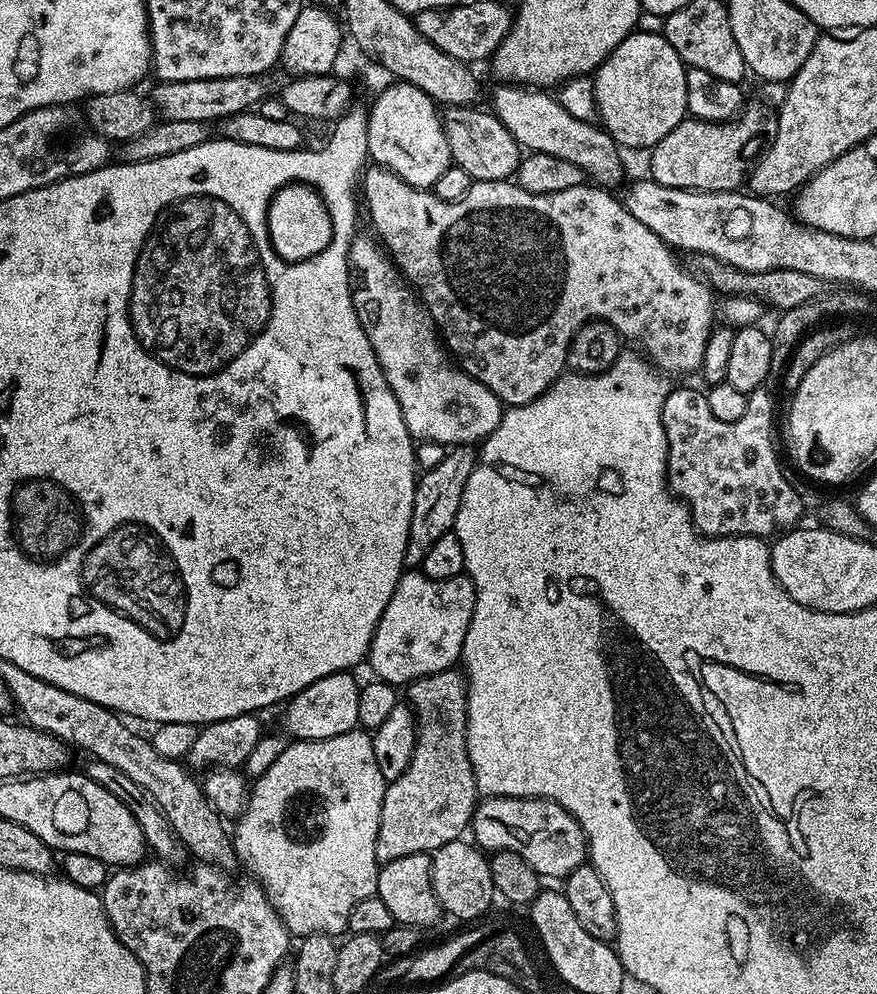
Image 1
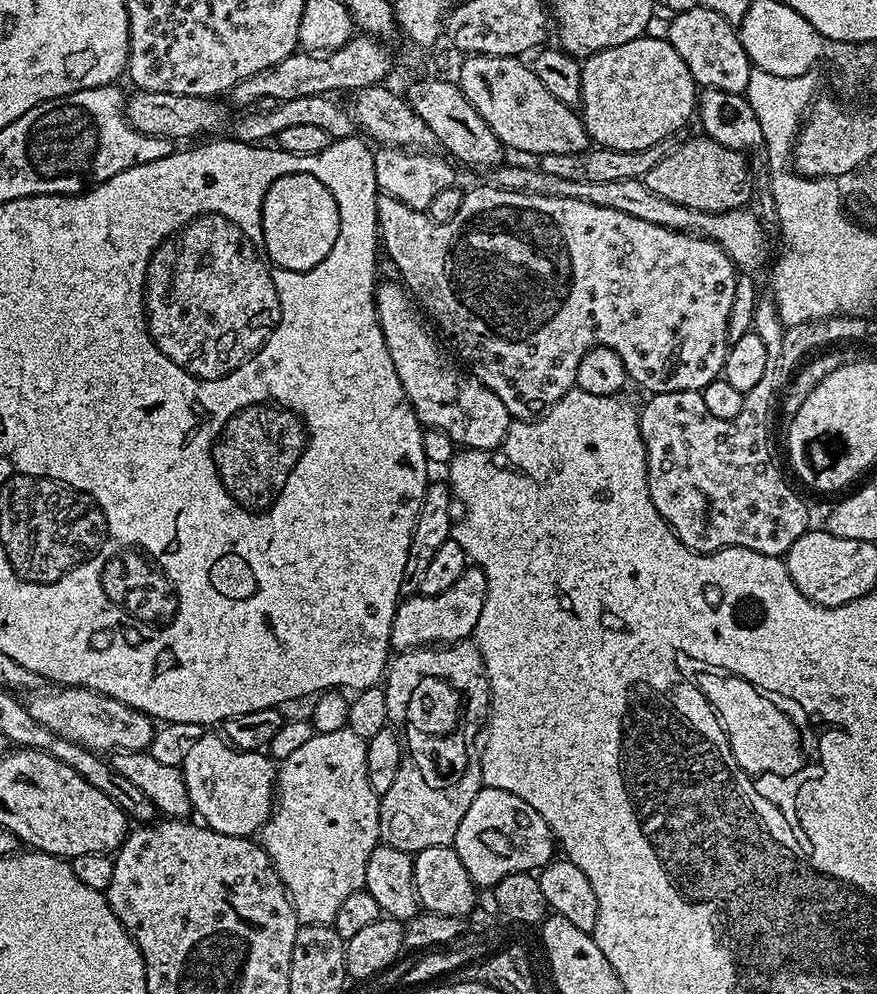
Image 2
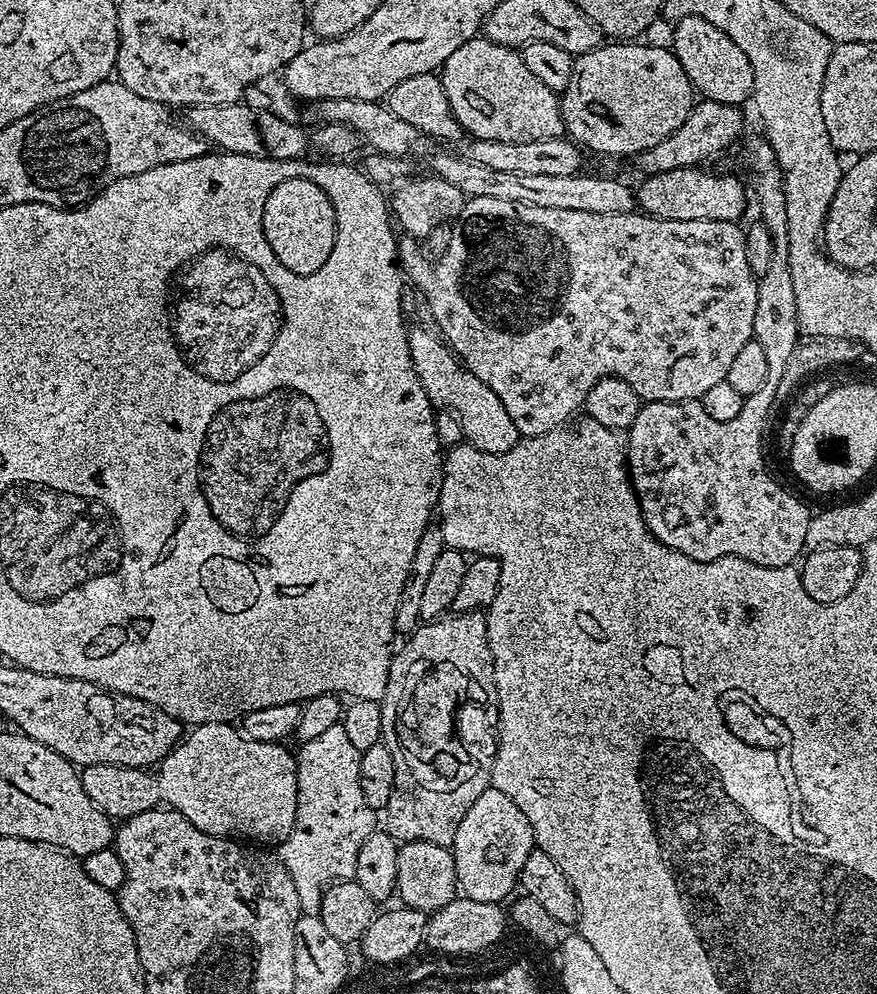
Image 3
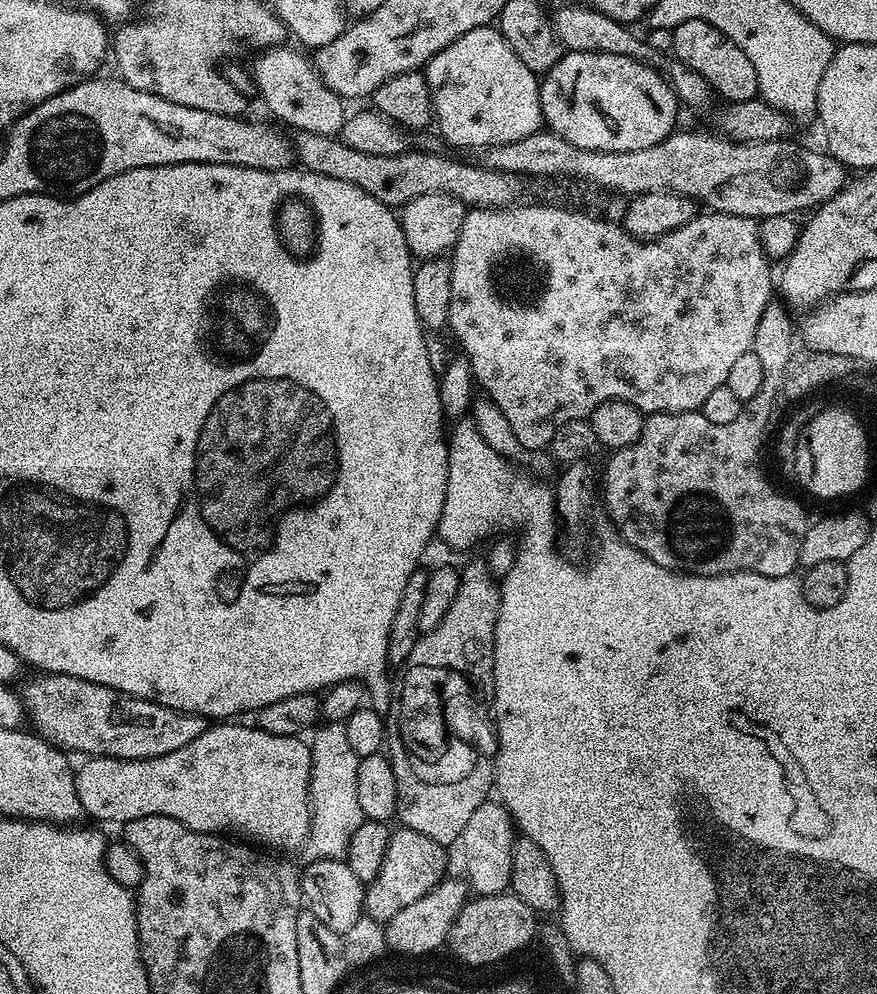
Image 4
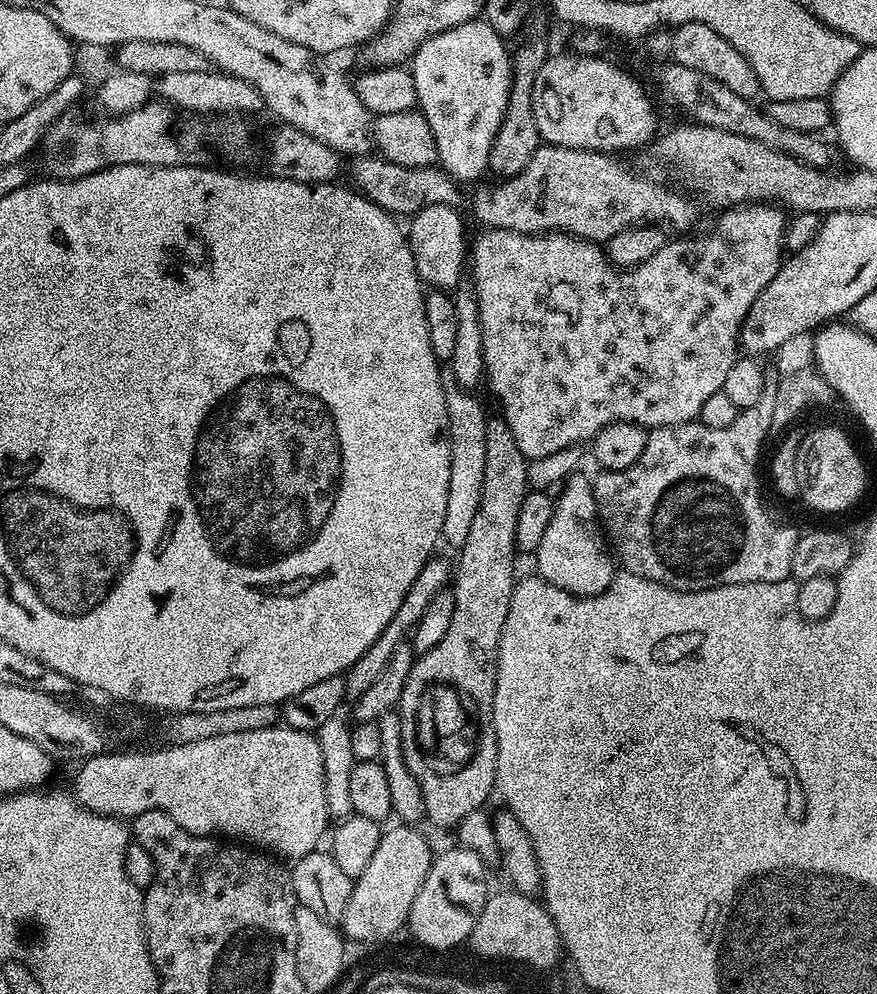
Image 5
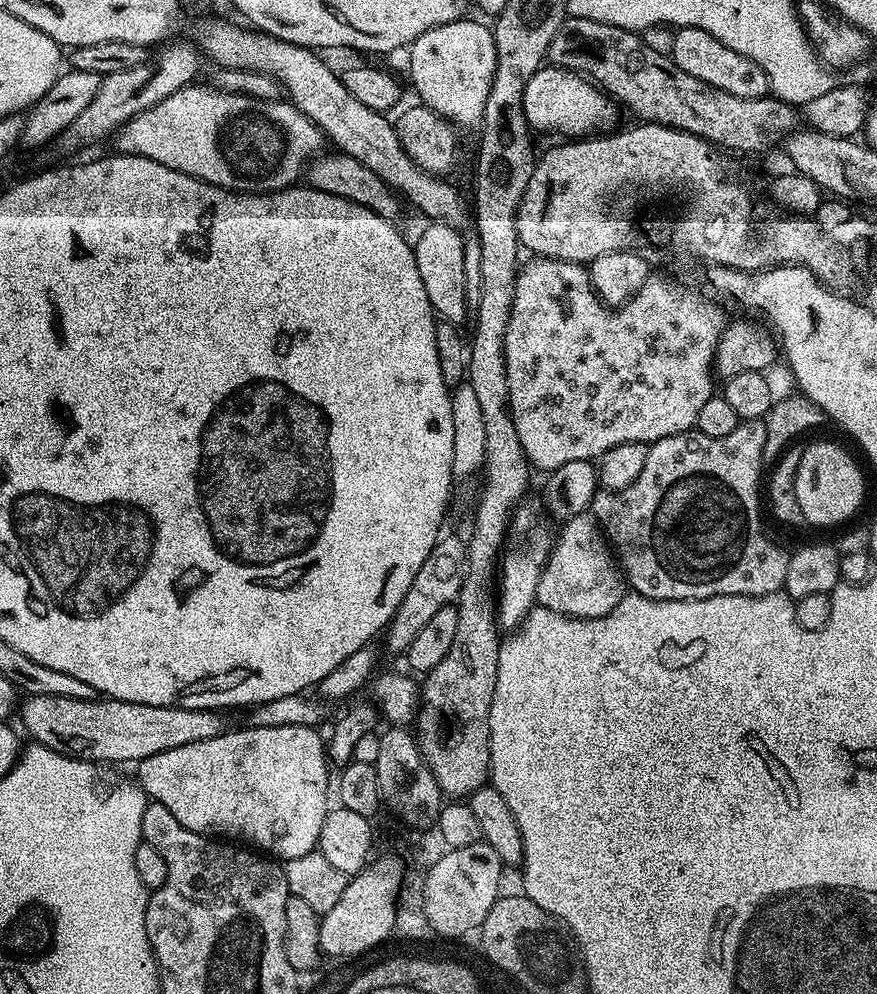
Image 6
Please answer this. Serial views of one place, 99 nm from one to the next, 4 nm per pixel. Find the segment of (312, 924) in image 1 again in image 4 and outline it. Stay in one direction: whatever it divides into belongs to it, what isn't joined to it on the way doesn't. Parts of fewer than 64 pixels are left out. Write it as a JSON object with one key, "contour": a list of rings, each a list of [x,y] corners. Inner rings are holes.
{"contour":[[[321,723],[311,733],[312,769],[310,770],[310,794],[312,796],[312,821],[308,838],[302,845],[302,852],[308,855],[309,861],[339,860],[350,846],[350,838],[354,838],[354,830],[364,824],[365,818],[358,803],[358,762],[360,757],[350,750],[350,741],[346,739],[346,726],[343,724]]]}

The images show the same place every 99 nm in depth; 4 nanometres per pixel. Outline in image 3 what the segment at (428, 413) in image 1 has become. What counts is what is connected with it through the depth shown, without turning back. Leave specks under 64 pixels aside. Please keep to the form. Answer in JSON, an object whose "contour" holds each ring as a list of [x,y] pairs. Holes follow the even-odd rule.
{"contour":[[[413,327],[408,333],[408,345],[414,370],[422,382],[422,390],[426,390],[433,405],[437,409],[458,410],[465,441],[486,454],[502,454],[520,443],[520,431],[518,426],[514,426],[514,418],[510,418],[506,406],[502,406],[502,398],[498,398],[498,394],[494,394],[494,390],[490,390],[482,378],[474,378],[471,370],[460,363],[447,343],[435,331],[432,332]]]}

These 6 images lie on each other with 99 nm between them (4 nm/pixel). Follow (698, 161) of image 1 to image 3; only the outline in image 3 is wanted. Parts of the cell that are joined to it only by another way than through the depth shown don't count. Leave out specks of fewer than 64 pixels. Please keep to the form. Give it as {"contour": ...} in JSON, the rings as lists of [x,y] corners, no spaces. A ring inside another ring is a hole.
{"contour":[[[693,166],[690,168],[675,168],[666,174],[654,174],[647,178],[641,179],[639,188],[635,189],[636,202],[639,211],[656,216],[660,220],[681,220],[690,222],[691,220],[713,220],[714,222],[730,222],[731,220],[739,221],[740,215],[744,212],[744,207],[749,207],[750,196],[740,185],[740,180],[736,176],[723,176],[720,172],[707,172],[707,167]]]}

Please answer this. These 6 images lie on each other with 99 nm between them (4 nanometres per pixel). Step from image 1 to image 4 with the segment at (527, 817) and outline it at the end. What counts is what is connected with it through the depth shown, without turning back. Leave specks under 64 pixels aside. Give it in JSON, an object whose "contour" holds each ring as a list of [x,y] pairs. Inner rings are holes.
{"contour":[[[489,798],[482,806],[478,806],[478,810],[474,810],[470,822],[466,822],[462,837],[464,868],[468,871],[466,880],[473,893],[493,896],[509,891],[512,882],[512,847],[516,837],[512,816],[503,804]]]}

